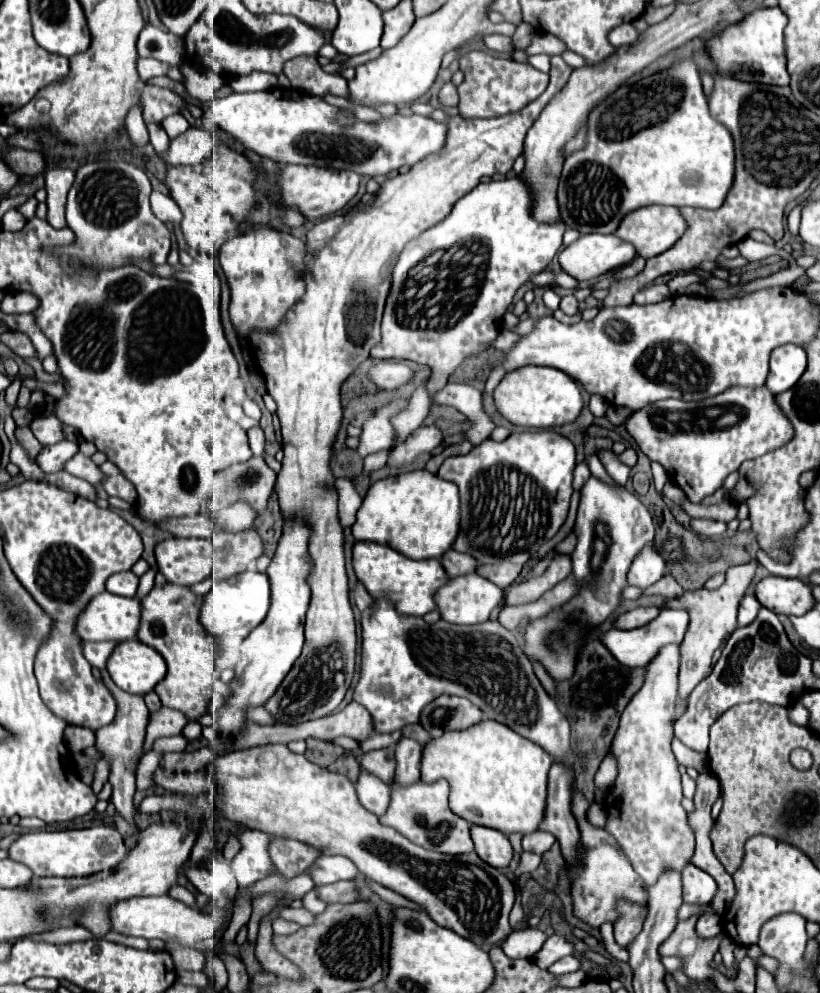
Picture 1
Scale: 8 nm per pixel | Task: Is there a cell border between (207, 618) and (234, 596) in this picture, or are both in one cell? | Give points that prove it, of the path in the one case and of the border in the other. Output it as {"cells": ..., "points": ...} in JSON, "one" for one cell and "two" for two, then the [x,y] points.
{"cells":"one","points":[[218,604]]}

